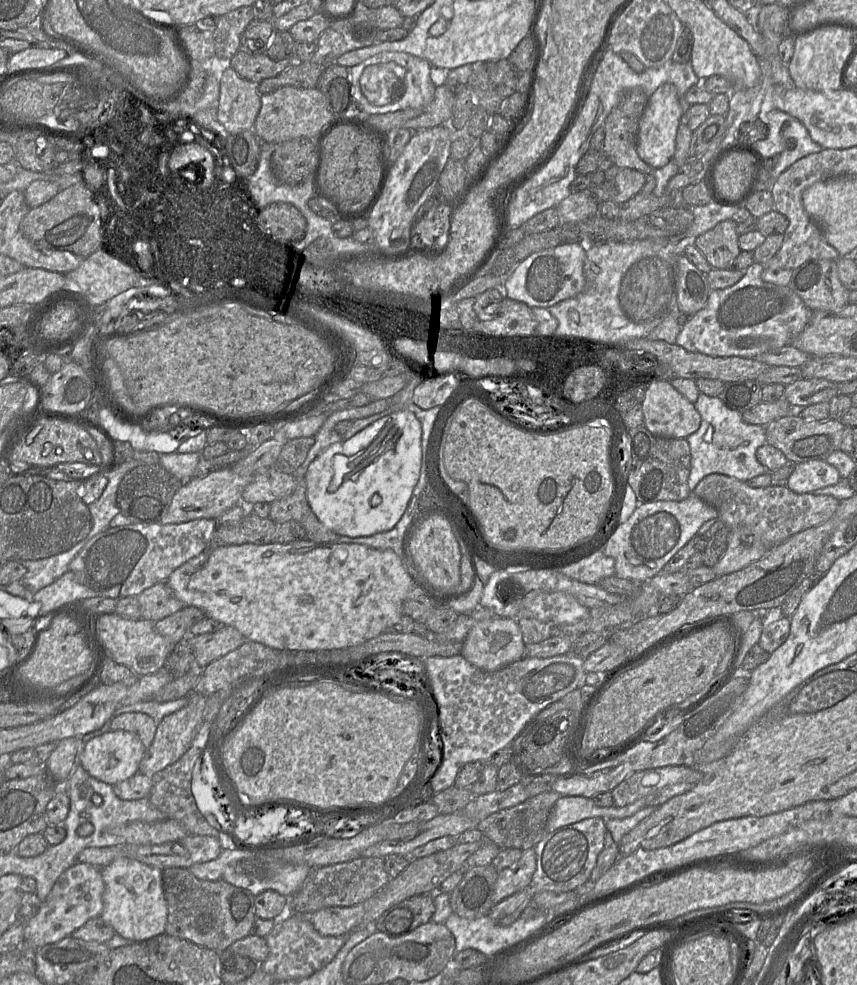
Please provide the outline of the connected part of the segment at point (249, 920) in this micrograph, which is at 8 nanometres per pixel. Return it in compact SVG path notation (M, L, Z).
M170 867L162 871L167 903L166 933L188 940L217 953L252 934L256 919L255 896L223 880L209 881L195 877L188 868Z

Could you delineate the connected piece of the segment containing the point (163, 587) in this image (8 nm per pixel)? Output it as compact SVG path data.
M166 581L145 589L138 596L142 619L153 623L184 608Z

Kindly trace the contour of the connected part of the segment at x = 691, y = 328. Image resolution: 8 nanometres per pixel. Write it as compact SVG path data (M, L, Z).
M754 262L737 283L712 290L705 307L686 321L675 343L688 351L709 356L745 358L791 345L808 325L813 311L789 286L763 281L763 269L763 264Z

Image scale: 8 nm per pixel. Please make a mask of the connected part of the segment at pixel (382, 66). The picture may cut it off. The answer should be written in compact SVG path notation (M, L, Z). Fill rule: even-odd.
M380 63L367 66L360 78L361 91L373 105L390 104L405 90L406 70L394 63Z

